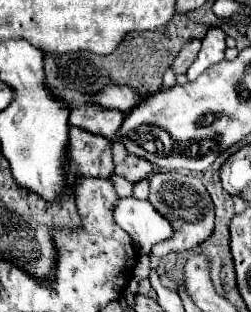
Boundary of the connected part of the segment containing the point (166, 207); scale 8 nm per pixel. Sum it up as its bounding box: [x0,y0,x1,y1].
[147,171,213,257]

